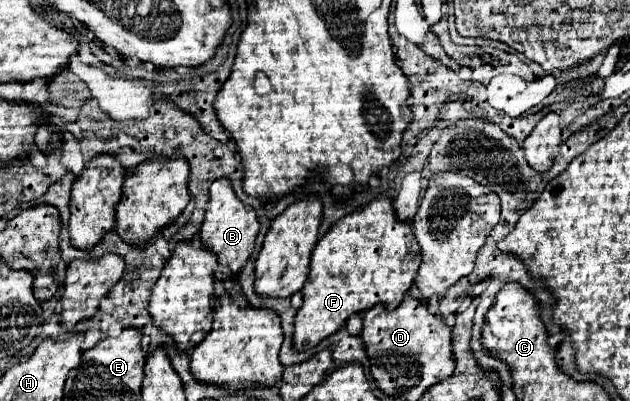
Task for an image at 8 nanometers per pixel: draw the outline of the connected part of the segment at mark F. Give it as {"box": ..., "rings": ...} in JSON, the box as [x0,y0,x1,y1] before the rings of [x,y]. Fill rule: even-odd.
{"box":[293,197,419,351],"rings":[[[377,197],[369,205],[357,209],[355,213],[343,217],[337,225],[333,225],[325,237],[315,245],[311,253],[311,271],[305,281],[303,305],[295,317],[295,331],[293,331],[293,347],[297,351],[311,349],[319,345],[325,337],[337,333],[351,315],[367,311],[375,305],[385,305],[385,309],[393,311],[405,299],[407,291],[411,289],[419,267],[419,253],[415,239],[411,237],[411,225],[401,223],[395,217],[393,203],[387,197]]]}

